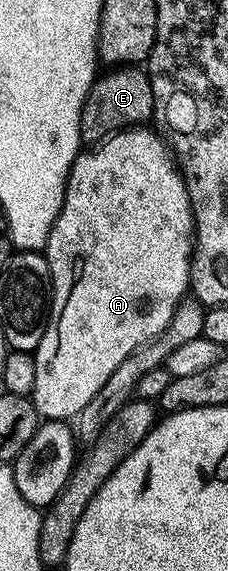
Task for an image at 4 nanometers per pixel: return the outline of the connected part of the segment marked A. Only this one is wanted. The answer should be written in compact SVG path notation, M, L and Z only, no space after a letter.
M128 127L120 129L118 133L100 140L96 149L80 152L67 169L67 189L63 192L63 206L55 216L54 223L47 233L45 256L51 272L51 317L47 321L47 330L41 343L33 350L37 363L37 383L31 392L30 399L34 403L40 418L49 421L67 421L79 416L89 399L105 387L105 379L117 371L121 359L128 357L135 349L148 344L158 337L161 331L173 319L173 311L179 302L188 296L191 284L191 254L193 252L193 222L191 219L191 200L187 194L187 185L183 182L183 175L168 142L163 141L154 133L151 127Z

